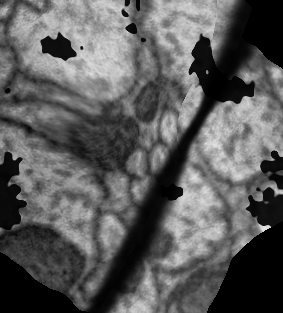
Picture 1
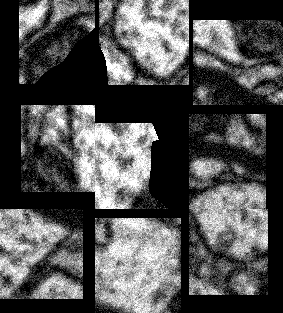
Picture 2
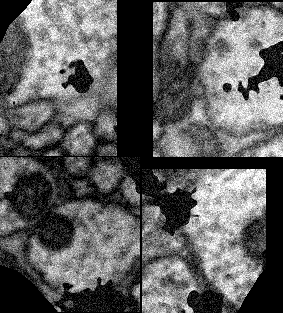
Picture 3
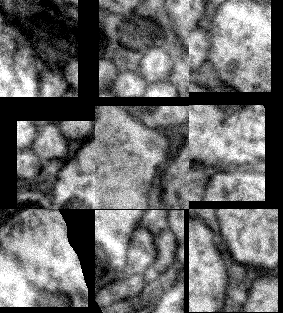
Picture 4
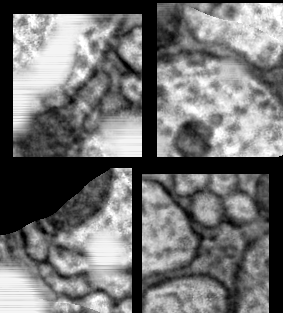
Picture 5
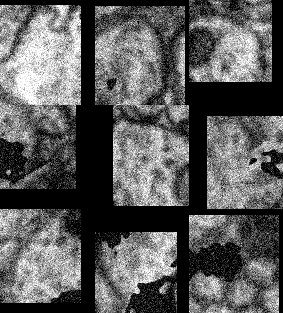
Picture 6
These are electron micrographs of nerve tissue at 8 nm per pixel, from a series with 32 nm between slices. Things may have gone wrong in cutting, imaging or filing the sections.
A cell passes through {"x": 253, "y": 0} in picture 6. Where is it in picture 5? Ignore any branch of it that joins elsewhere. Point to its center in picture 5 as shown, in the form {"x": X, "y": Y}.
{"x": 37, "y": 246}

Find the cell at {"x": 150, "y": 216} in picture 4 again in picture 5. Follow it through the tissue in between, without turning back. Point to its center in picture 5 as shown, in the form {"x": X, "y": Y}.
{"x": 118, "y": 284}

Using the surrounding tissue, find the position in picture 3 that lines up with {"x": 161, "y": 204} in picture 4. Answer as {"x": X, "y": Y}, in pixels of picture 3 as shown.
{"x": 253, "y": 147}

